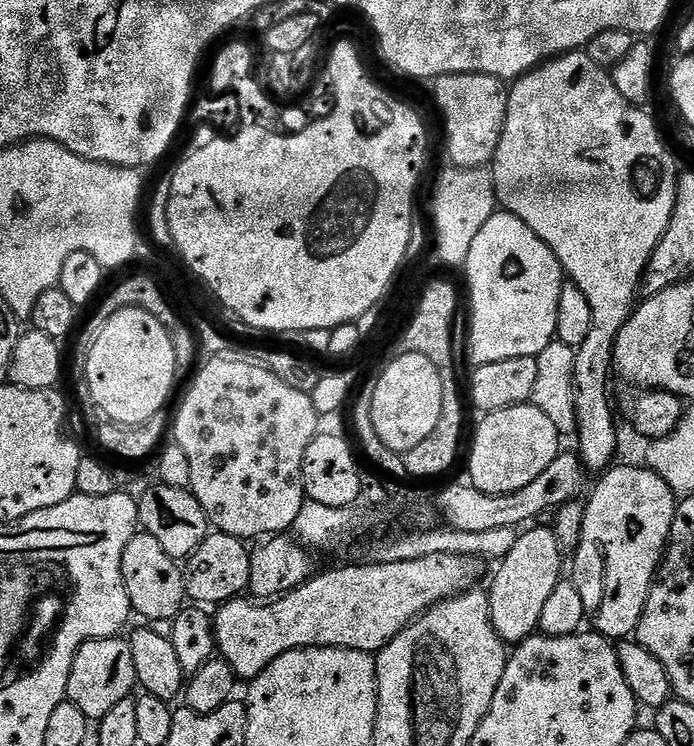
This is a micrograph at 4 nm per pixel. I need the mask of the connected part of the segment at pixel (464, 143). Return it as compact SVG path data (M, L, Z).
M471 72L438 76L431 88L436 95L436 104L444 115L444 132L448 135L451 163L458 168L484 168L491 165L506 122L509 89L505 81Z

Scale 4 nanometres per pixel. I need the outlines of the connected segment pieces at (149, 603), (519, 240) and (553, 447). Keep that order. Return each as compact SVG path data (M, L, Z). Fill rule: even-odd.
M141 531L132 537L122 554L122 574L135 615L145 616L145 621L172 620L180 615L186 604L184 574L181 565L162 550L158 538Z
M497 210L490 222L478 230L478 238L474 238L474 246L470 246L466 271L468 292L472 295L472 337L468 340L468 352L472 355L473 365L502 362L506 358L536 357L556 339L558 298L566 283L564 269L560 267L554 250L550 250L550 246L546 246L546 242L522 222L522 218Z
M530 402L487 413L481 420L484 421L477 426L476 437L472 440L468 472L472 475L471 487L488 496L511 496L530 486L562 451L562 437L554 422Z

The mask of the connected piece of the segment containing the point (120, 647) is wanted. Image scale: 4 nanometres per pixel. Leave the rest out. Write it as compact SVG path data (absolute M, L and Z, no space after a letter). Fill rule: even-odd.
M109 638L107 640L87 640L76 652L76 657L68 679L67 699L86 714L89 721L99 722L114 706L125 703L129 699L132 687L137 687L138 681L134 670L132 645L124 638Z

